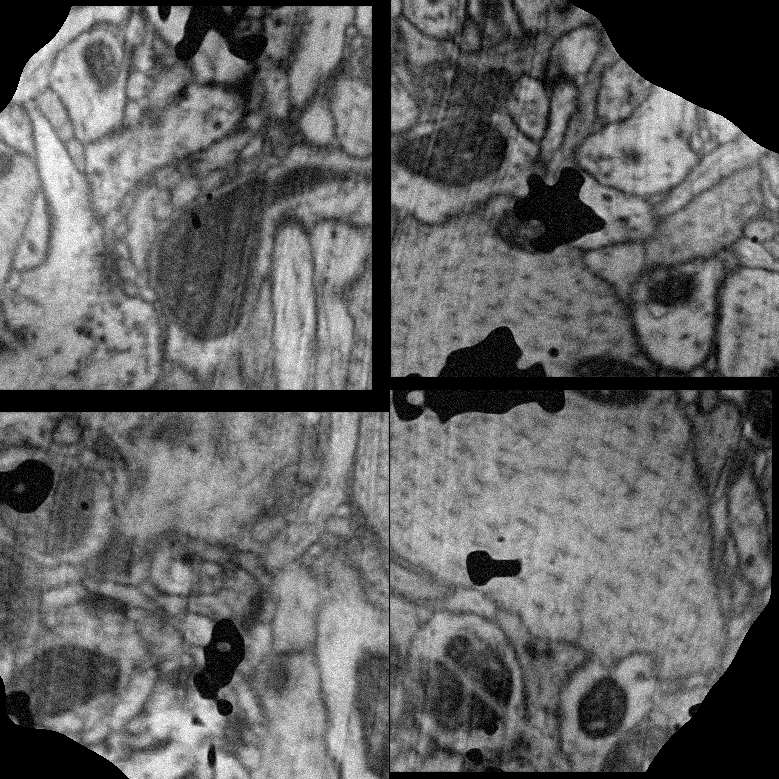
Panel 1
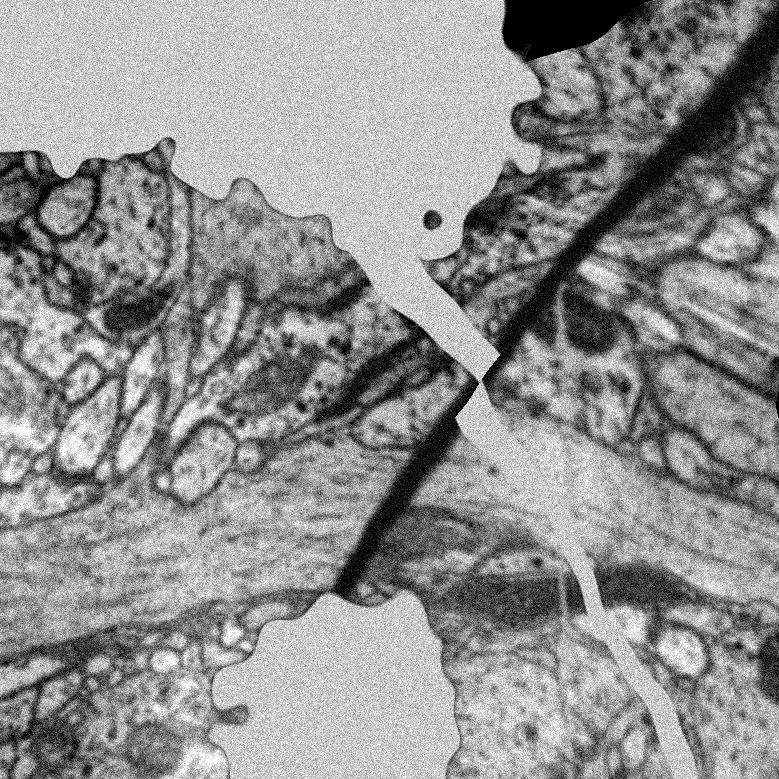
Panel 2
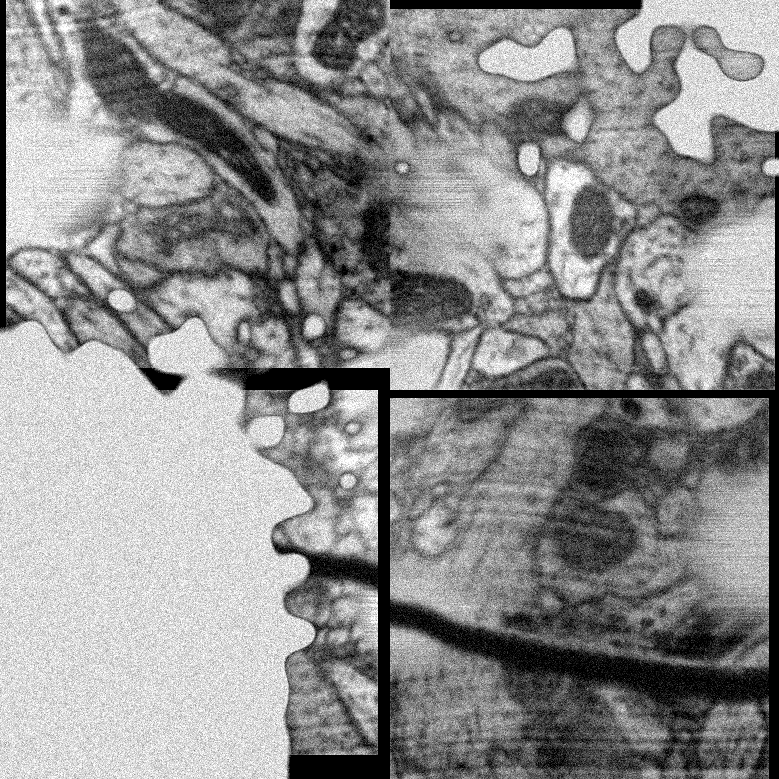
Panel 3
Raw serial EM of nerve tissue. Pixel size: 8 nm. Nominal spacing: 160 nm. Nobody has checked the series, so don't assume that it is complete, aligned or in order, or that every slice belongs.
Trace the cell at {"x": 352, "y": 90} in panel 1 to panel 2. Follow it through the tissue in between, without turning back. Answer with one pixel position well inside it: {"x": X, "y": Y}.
{"x": 209, "y": 452}

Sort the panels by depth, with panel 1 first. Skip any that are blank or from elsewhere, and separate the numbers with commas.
1, 3, 2

